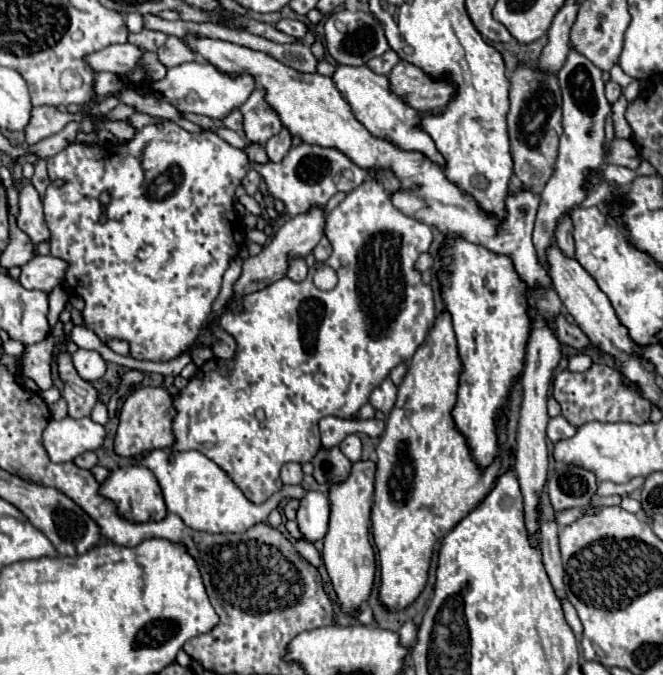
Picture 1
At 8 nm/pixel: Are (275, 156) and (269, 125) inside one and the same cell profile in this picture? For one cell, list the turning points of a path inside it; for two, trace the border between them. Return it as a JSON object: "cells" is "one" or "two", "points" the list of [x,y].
{"cells":"two","points":[[265,145],[265,143],[268,140],[270,140],[270,138],[273,138],[274,136],[276,136],[276,134],[279,134],[282,131],[283,127]]}

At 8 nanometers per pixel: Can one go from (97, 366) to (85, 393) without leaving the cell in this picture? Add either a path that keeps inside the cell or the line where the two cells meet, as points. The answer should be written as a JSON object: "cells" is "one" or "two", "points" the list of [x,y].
{"cells":"two","points":[[72,354],[73,363],[76,367],[76,370],[78,371],[78,374],[84,380],[96,384]]}

